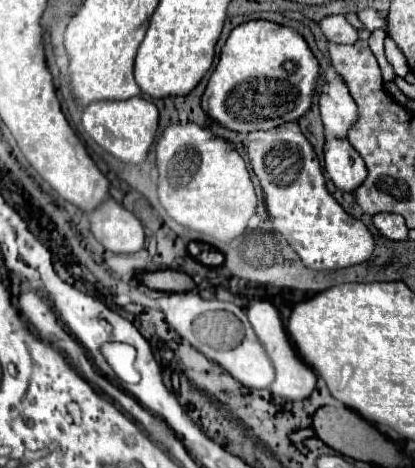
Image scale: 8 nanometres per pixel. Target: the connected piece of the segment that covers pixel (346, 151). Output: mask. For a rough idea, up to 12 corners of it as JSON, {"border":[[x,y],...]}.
{"border":[[346,139],[326,141],[326,171],[354,193],[366,165]]}

